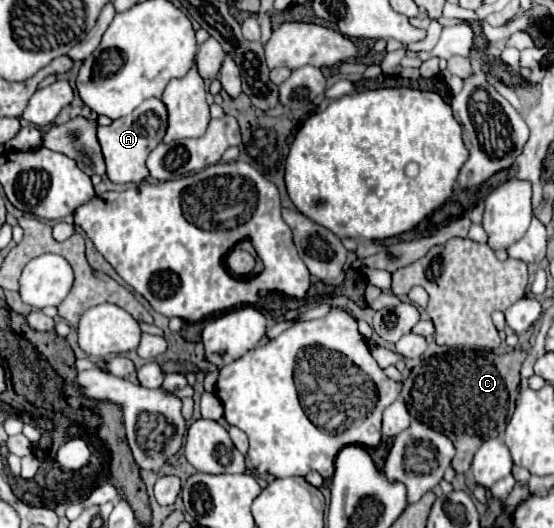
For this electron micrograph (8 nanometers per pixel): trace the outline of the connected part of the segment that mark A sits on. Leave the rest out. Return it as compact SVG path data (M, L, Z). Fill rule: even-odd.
M158 98L144 100L132 114L114 120L110 126L98 126L98 142L106 160L106 176L116 184L142 182L148 178L146 158L162 142L166 132L166 106Z

